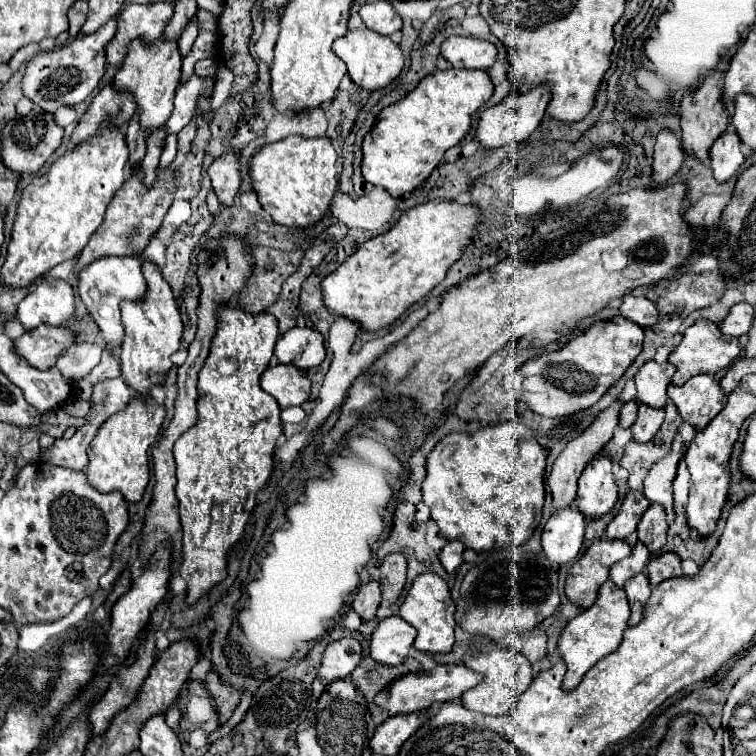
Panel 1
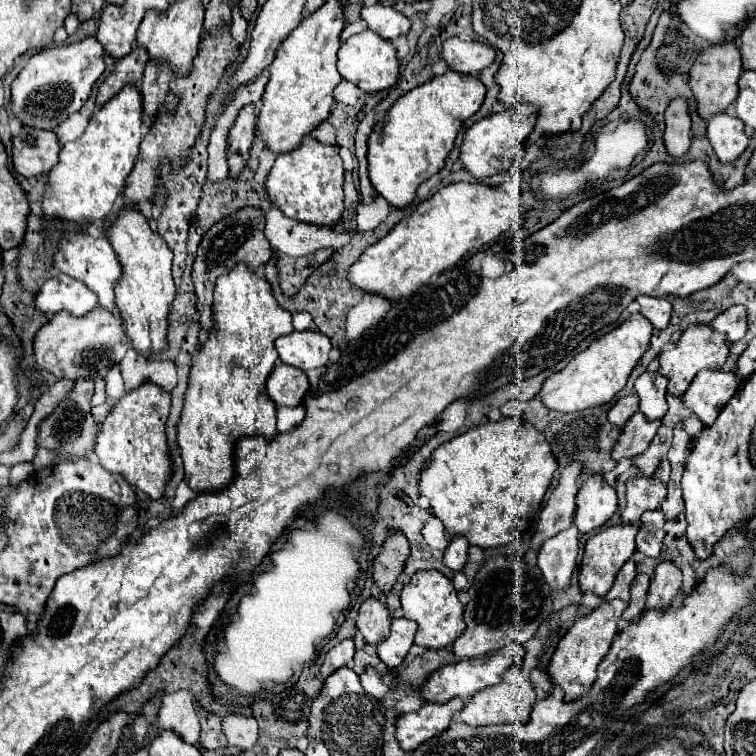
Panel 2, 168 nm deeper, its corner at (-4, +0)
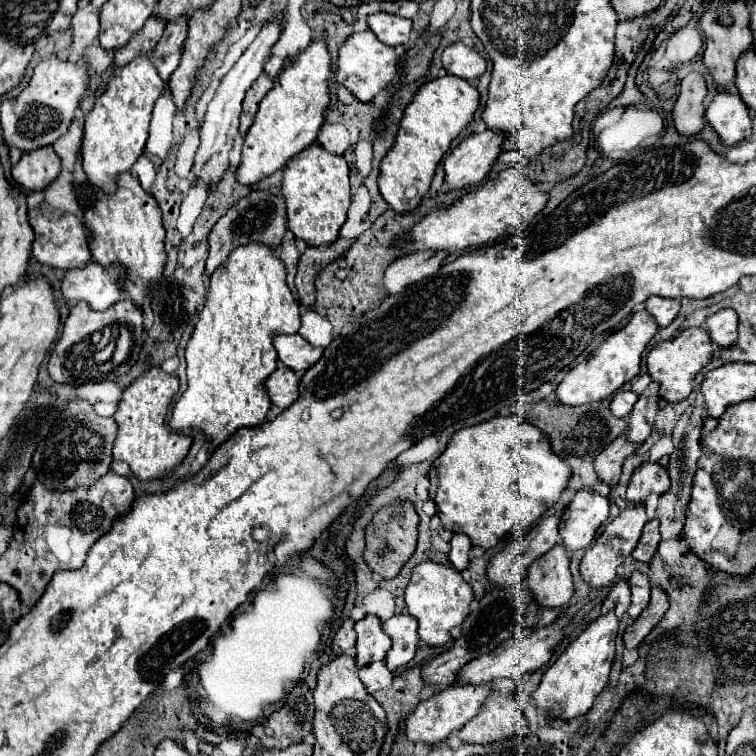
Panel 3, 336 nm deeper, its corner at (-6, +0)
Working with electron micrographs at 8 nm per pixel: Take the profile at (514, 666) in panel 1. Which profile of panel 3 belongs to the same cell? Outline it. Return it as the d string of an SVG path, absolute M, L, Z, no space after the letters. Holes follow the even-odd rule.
M493 690L487 696L479 714L459 730L461 740L477 744L483 742L489 744L505 740L509 736L527 736L527 734L529 734L529 724L519 704L515 702L515 694L503 696L497 690Z

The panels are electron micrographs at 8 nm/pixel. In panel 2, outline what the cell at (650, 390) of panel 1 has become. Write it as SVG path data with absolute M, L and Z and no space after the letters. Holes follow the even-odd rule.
M643 372L635 380L635 390L639 396L639 412L647 420L661 420L667 412L667 380L657 372Z

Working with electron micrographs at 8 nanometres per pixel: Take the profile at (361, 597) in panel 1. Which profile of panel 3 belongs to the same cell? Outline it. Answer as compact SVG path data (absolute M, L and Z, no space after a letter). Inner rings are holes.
M367 614L363 620L355 624L357 632L357 666L365 666L377 660L383 660L387 650L391 648L389 636L381 628L381 620L377 616Z

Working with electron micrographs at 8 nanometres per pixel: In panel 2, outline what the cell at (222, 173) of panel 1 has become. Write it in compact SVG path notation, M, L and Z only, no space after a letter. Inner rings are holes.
M255 104L243 106L233 128L229 130L229 148L227 148L229 176L237 176L249 160L249 150L255 138L255 122L257 122Z

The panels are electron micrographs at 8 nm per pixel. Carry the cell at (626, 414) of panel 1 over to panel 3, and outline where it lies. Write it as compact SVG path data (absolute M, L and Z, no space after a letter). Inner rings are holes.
M627 390L627 392L617 392L613 402L611 402L611 414L615 414L617 418L627 418L627 414L631 414L633 406L637 402L637 394Z

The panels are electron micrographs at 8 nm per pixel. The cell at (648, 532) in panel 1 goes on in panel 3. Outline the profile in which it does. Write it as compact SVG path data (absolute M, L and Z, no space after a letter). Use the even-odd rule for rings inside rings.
M651 520L645 524L643 528L643 534L641 534L641 540L637 544L637 548L633 550L633 558L635 560L641 560L641 562L649 562L655 552L657 552L657 546L659 546L659 540L661 540L661 534L659 534L659 520Z

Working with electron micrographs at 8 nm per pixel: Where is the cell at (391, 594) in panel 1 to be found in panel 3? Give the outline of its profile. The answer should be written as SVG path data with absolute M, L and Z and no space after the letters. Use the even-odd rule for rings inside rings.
M393 502L391 506L379 510L373 518L373 522L369 524L367 532L365 532L365 562L369 564L369 568L377 574L381 574L385 580L391 580L399 574L401 566L413 556L415 546L417 546L417 524L419 524L419 516L415 512L415 508L409 502Z

